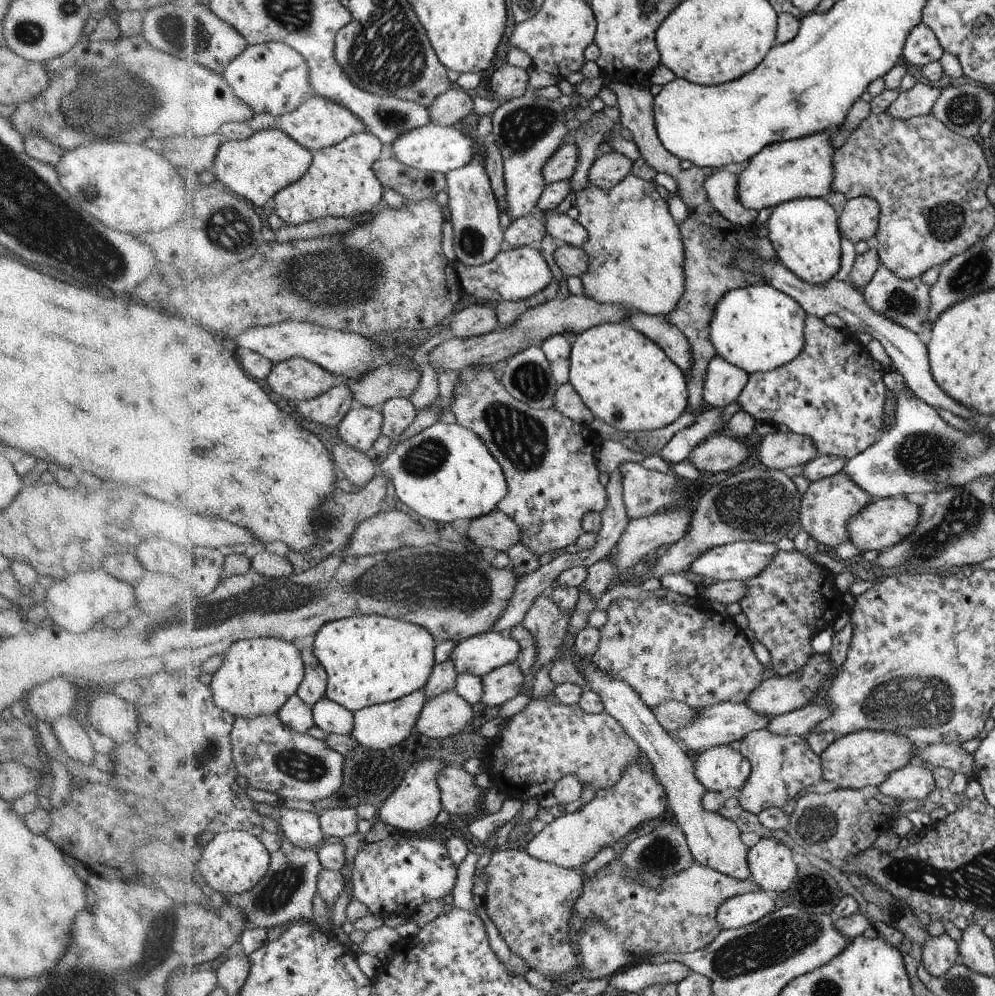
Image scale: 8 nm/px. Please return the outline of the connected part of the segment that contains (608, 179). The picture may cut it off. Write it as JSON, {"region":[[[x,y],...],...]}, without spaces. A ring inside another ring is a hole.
{"region":[[[614,150],[604,153],[592,163],[587,177],[590,185],[601,189],[614,188],[621,180],[630,175],[634,162],[625,154]]]}

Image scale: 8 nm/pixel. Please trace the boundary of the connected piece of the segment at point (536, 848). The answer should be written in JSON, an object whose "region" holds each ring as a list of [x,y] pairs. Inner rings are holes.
{"region":[[[644,758],[639,759],[628,766],[624,776],[619,782],[608,788],[596,791],[593,800],[582,802],[581,807],[572,813],[558,811],[555,820],[547,826],[527,844],[525,850],[534,858],[560,865],[561,867],[573,868],[590,862],[605,846],[620,846],[635,836],[635,830],[644,822],[658,821],[658,816],[666,812],[667,790],[663,787],[659,777],[653,771],[653,766]]]}

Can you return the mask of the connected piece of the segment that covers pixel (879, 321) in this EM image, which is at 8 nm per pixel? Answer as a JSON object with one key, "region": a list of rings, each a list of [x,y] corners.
{"region":[[[737,249],[735,254],[738,269],[743,269],[747,273],[760,275],[766,283],[774,288],[787,293],[788,296],[795,298],[802,305],[808,315],[824,318],[827,314],[836,314],[846,322],[847,330],[852,334],[868,333],[876,338],[884,346],[888,356],[892,360],[892,365],[904,377],[905,384],[910,391],[927,402],[932,407],[945,408],[962,418],[974,417],[975,411],[969,407],[961,405],[958,401],[950,398],[934,380],[931,375],[931,366],[929,363],[929,352],[926,345],[926,338],[912,332],[909,328],[899,325],[894,320],[890,320],[884,313],[875,311],[866,301],[863,292],[852,286],[848,281],[830,281],[828,284],[810,284],[804,282],[798,275],[790,272],[786,266],[780,263],[767,263],[757,257],[754,257],[749,251]]]}

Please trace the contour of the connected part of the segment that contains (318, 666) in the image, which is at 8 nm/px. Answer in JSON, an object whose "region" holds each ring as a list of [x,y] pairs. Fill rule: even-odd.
{"region":[[[312,644],[302,650],[307,675],[305,676],[298,694],[313,707],[327,696],[329,689],[329,672],[321,658],[315,653]]]}

